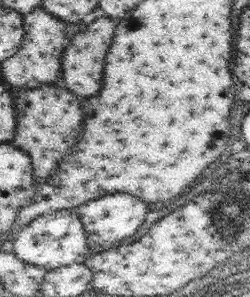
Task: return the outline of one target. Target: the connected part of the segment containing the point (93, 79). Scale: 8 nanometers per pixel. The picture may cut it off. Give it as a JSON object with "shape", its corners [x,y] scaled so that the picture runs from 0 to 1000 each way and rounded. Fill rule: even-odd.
{"shape":[[[400,57],[376,77],[344,84],[312,104],[288,131],[288,152],[264,155],[244,192],[248,259],[264,266],[264,293],[312,320],[376,320],[408,286],[408,239],[416,239],[416,192],[448,145],[464,77],[440,57]]]}

